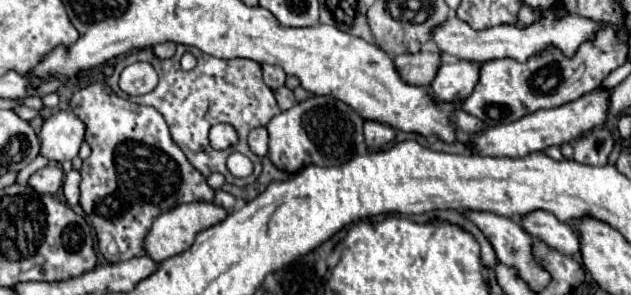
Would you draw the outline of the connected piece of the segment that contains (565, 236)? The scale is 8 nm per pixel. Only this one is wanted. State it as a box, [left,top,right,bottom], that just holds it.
[524,211,580,255]

